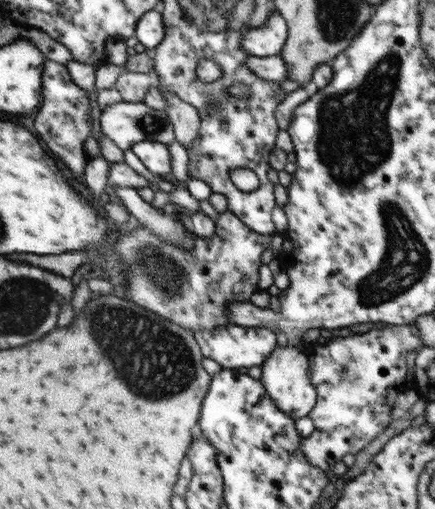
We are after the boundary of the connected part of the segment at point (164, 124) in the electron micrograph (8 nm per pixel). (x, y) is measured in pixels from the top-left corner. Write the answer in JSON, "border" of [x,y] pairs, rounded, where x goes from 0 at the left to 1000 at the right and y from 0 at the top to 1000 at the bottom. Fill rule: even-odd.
{"border":[[[287,198],[246,206],[230,228],[232,257],[251,267],[283,297],[322,277],[368,277],[393,285],[405,275],[400,250],[379,216],[361,216],[333,202],[297,202]]]}

